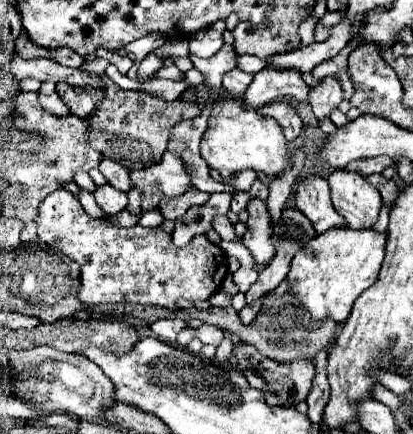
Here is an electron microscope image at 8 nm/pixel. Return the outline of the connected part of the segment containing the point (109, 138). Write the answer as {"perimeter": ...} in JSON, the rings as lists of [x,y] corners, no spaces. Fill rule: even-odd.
{"perimeter":[[[105,77],[105,99],[89,117],[91,125],[91,145],[101,151],[103,157],[109,157],[121,163],[127,169],[145,169],[155,165],[167,149],[169,135],[173,125],[185,119],[195,119],[201,113],[201,107],[193,101],[161,101],[145,91],[123,91]]]}

